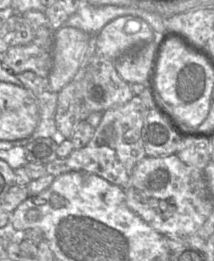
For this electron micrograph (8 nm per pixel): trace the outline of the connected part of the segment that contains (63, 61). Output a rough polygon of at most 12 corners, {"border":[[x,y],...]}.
{"border":[[54,32],[48,81],[56,93],[95,54],[95,35]]}

